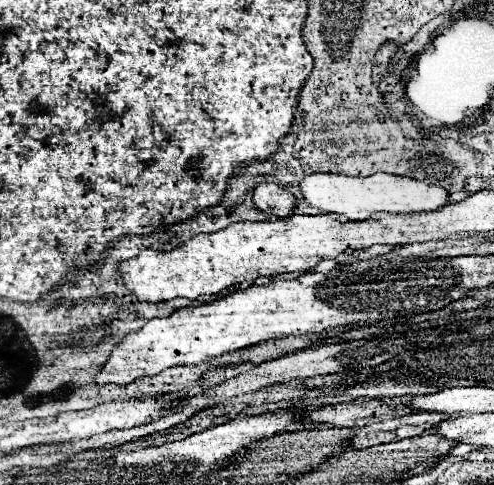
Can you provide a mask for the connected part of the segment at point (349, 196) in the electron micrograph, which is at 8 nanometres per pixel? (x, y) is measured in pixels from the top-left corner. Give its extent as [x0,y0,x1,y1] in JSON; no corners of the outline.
[297,172,447,220]

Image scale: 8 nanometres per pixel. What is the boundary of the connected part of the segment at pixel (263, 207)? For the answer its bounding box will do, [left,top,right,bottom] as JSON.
[253,182,295,218]

